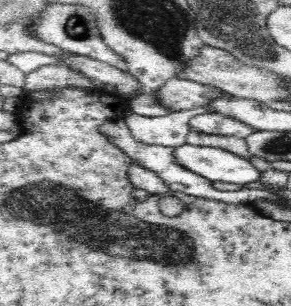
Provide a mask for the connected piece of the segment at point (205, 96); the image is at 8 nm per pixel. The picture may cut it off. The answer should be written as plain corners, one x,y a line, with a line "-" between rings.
177,76
165,82
156,92
156,98
165,108
177,112
207,105
210,100
221,98
223,94
218,88

